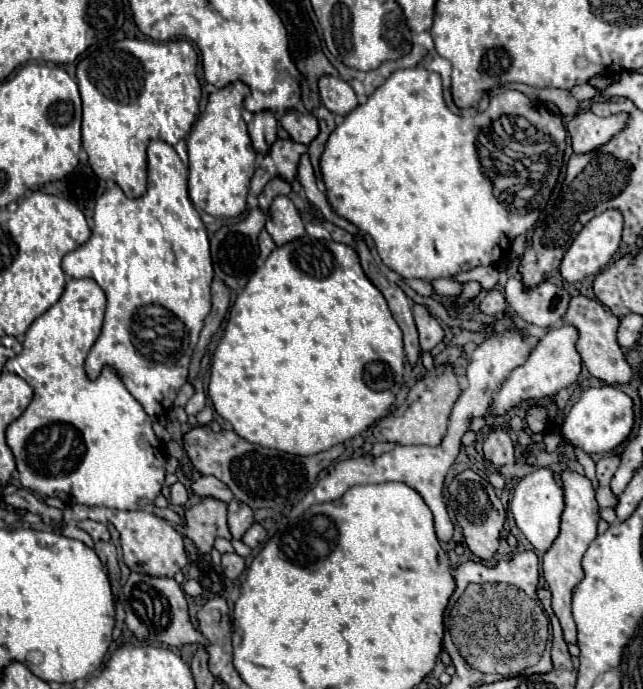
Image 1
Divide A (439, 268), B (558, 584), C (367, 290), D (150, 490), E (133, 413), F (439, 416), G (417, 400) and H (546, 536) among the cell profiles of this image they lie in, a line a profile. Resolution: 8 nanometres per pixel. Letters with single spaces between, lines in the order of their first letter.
A
B
C
D E
F G
H

